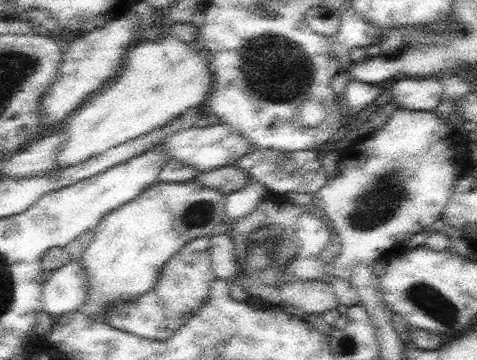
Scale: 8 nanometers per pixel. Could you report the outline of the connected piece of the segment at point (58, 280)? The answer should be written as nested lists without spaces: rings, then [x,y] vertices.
[[[79,259],[46,274],[44,281],[43,311],[54,319],[79,311],[88,302],[88,278]]]

